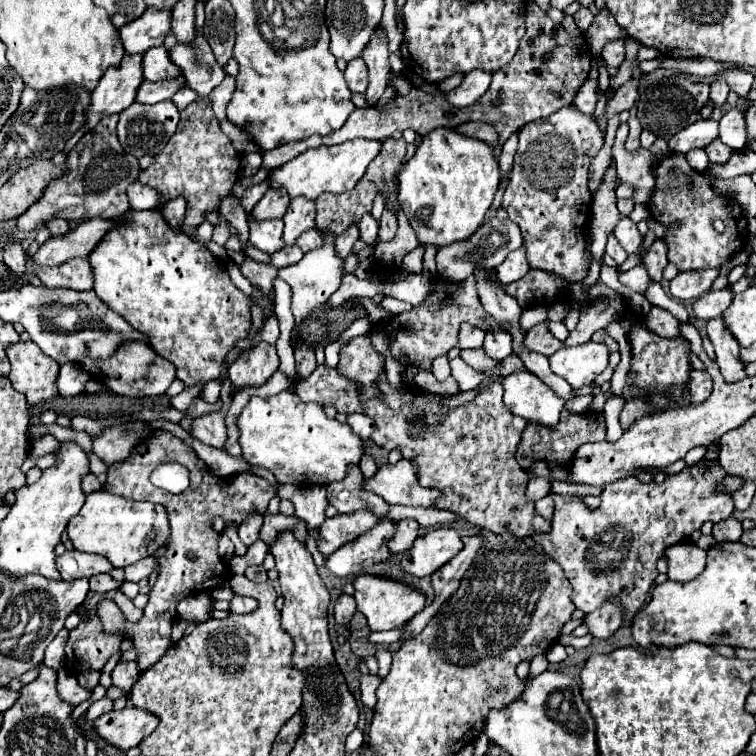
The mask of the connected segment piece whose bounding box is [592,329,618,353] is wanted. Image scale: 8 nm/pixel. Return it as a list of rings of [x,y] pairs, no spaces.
[[[598,329],[598,331],[592,335],[592,341],[604,343],[604,345],[610,349],[610,353],[612,353],[612,351],[618,351],[618,343],[606,333],[606,329]]]

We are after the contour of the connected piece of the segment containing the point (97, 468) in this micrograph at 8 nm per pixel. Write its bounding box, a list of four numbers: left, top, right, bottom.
[89,453,108,485]

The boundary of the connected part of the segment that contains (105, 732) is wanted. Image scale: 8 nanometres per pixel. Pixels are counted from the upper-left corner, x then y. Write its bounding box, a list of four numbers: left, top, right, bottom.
[94,707,158,751]

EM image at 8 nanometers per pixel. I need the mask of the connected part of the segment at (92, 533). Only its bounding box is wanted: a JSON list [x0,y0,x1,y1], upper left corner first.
[66,491,170,569]

